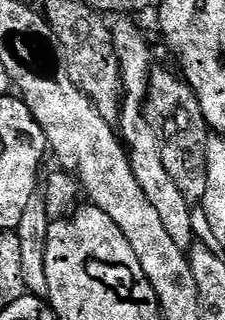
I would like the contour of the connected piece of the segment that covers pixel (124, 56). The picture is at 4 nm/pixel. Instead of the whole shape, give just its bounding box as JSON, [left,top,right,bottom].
[111,22,195,251]

